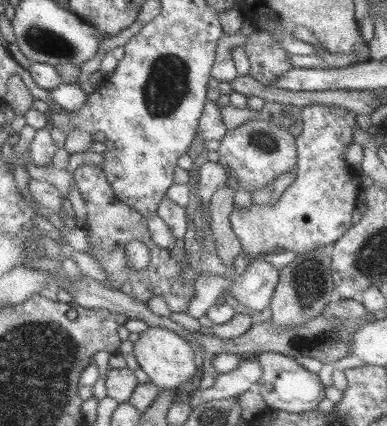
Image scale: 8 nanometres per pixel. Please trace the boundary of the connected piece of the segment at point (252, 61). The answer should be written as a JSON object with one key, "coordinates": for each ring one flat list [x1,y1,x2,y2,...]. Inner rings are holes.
{"coordinates":[[255,29,248,35,241,35,239,31,230,35,222,34,217,44,230,47,242,46,250,66,247,75,262,84,272,84,274,78,292,68,289,55,282,45,278,45,274,37,270,37,264,31]]}

